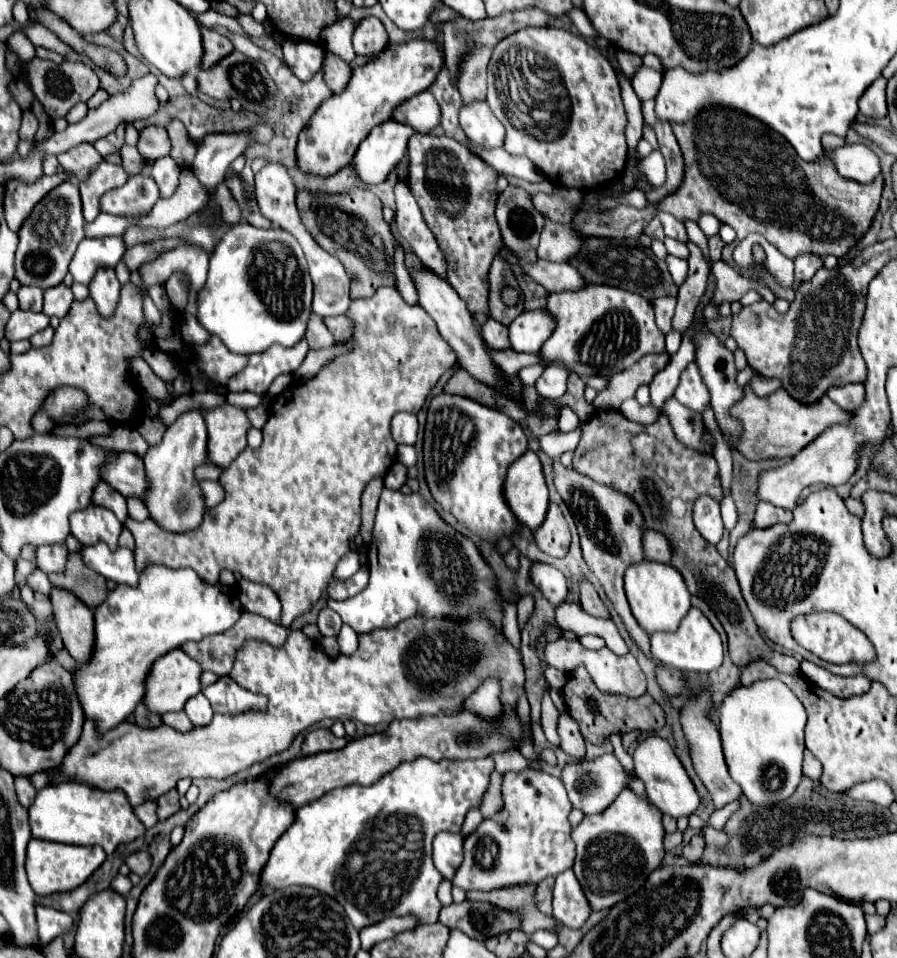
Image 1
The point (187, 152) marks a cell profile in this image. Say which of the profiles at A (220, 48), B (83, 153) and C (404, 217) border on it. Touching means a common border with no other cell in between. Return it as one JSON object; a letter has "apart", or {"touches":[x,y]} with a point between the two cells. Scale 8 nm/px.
{"A":"apart","B":"apart","C":"apart"}

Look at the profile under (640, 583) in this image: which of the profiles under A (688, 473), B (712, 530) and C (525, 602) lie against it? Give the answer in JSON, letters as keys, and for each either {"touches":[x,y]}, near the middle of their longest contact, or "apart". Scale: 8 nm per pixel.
{"A":{"touches":[681,577]},"B":"apart","C":"apart"}

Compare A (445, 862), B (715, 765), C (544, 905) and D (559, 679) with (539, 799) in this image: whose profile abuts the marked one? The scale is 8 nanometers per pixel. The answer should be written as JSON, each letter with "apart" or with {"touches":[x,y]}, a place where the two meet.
{"A":{"touches":[461,861]},"B":"apart","C":{"touches":[544,878]},"D":"apart"}

